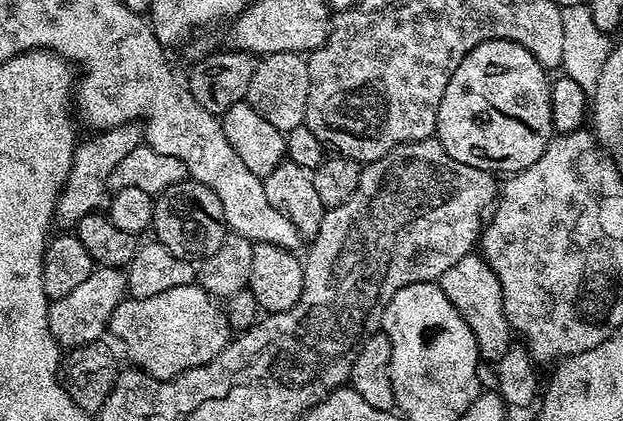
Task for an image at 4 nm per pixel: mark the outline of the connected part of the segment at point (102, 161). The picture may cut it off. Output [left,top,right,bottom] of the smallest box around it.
[55,122,145,229]

